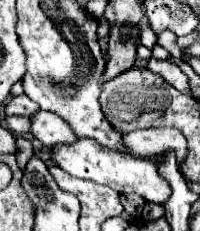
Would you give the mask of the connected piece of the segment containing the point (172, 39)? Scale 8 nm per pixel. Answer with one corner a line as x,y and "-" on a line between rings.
160,32
160,34
158,34
158,44
160,44
162,48
166,48
172,56
178,56
180,50
178,50
178,46
176,46
176,38
178,38
178,36
174,36
174,34
170,34
170,32

